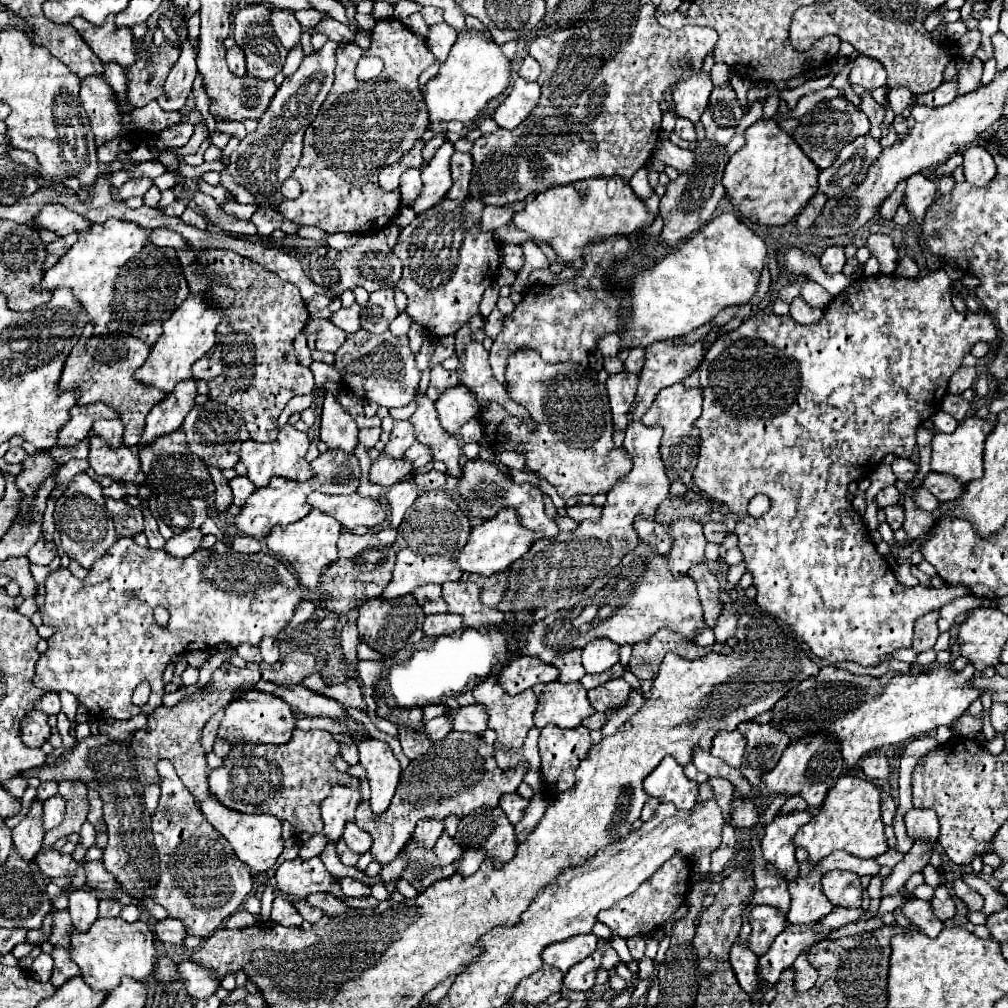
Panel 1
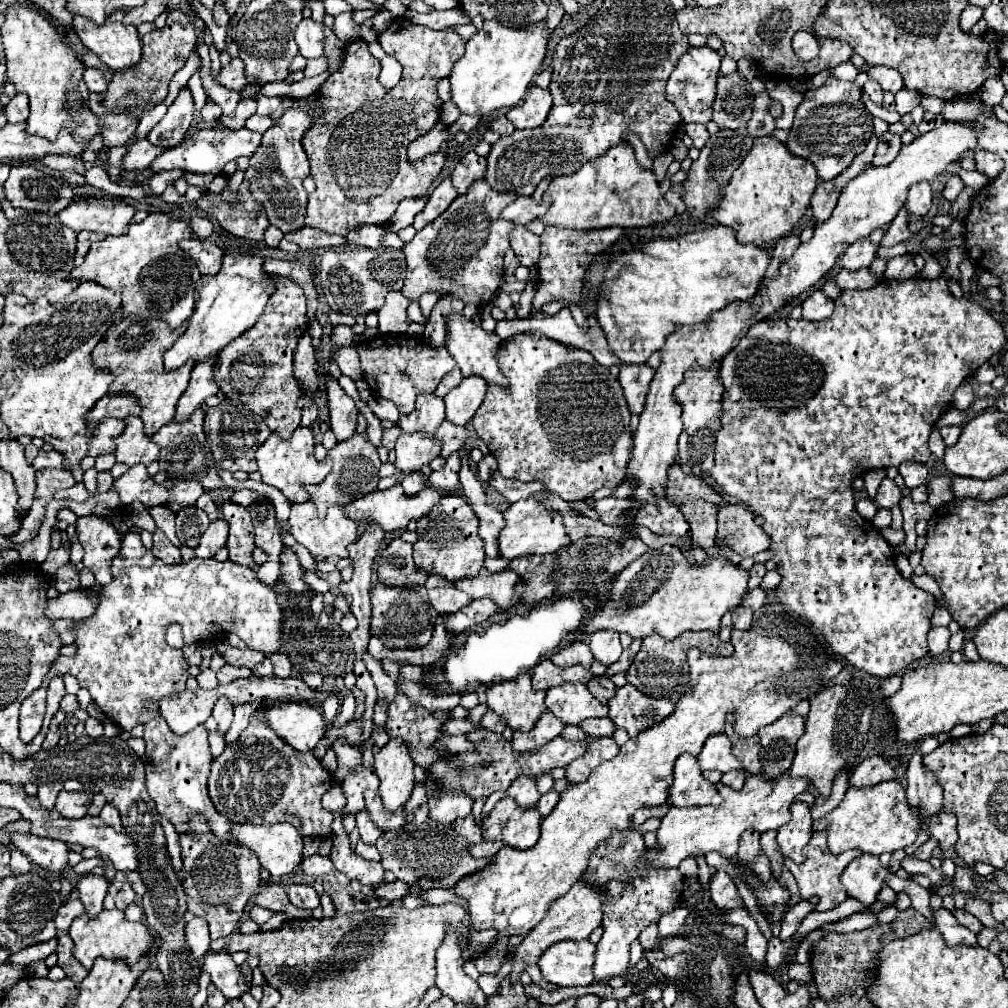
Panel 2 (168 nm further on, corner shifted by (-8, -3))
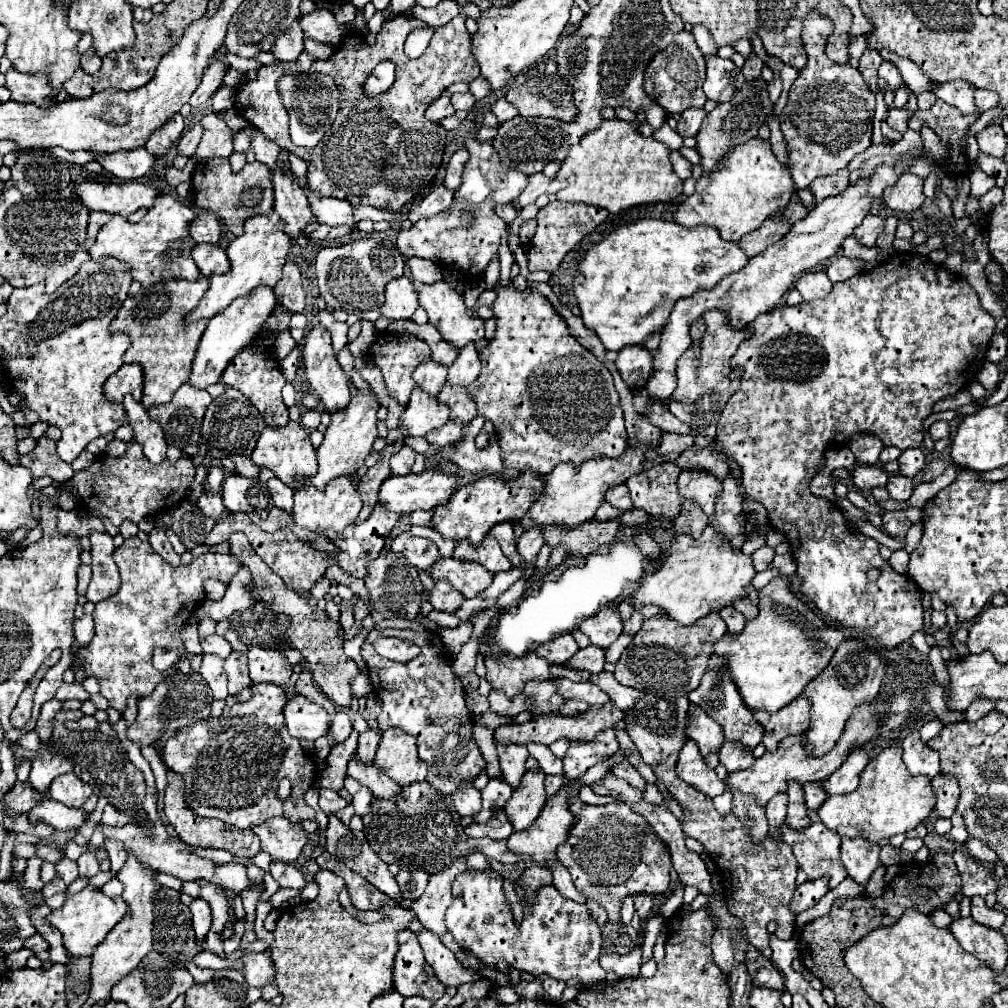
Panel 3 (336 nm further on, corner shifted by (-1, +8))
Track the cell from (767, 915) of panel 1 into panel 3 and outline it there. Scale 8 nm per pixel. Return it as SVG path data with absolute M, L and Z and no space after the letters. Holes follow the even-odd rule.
M821 877L821 879L805 881L803 885L799 885L799 887L795 889L795 895L793 895L791 903L789 903L791 913L797 913L797 915L799 915L801 911L813 907L813 905L829 891L827 881L829 881L829 877Z

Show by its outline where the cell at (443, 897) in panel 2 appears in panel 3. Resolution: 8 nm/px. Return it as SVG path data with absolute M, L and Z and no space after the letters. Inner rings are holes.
M493 869L489 871L463 871L453 881L453 903L445 913L445 925L449 927L453 939L461 945L461 949L471 951L481 963L497 967L499 971L507 971L509 967L515 967L519 971L527 971L533 977L549 975L553 979L579 979L583 985L597 985L607 979L607 973L599 967L601 957L601 931L599 925L593 921L585 905L579 905L567 897L563 897L553 885L541 887L537 895L537 905L533 911L527 911L521 925L515 925L511 911L505 907L505 895L503 895L503 879Z

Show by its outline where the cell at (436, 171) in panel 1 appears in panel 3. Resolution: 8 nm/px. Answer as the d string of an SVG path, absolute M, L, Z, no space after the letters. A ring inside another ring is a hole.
M437 185L431 189L431 193L417 205L409 211L407 219L411 223L417 223L419 219L425 219L425 217L431 217L435 213L441 213L447 209L447 205L451 205L451 199L453 199L453 191L447 189L445 185Z

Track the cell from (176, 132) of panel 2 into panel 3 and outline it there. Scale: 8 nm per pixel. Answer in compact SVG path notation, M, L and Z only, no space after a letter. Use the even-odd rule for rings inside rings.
M177 113L175 117L171 117L171 121L165 121L159 129L155 129L155 133L145 143L145 149L161 157L167 153L169 147L175 145L175 141L181 137L181 131L183 131L183 115Z

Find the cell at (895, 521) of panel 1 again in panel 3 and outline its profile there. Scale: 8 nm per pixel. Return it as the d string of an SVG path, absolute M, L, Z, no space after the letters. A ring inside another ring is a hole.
M895 475L887 483L887 491L889 491L891 499L895 499L895 501L909 501L911 491L913 491L913 479L903 477L903 475Z

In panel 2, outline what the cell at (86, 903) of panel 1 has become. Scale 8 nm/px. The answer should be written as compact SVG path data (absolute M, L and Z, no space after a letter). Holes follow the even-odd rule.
M86 874L76 884L76 890L80 892L80 900L84 902L84 908L88 916L96 916L102 910L102 902L108 890L108 880L96 874Z

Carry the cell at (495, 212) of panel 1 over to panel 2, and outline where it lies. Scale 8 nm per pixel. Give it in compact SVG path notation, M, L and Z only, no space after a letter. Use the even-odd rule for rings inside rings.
M522 196L516 202L512 202L508 208L502 210L502 218L504 220L512 220L514 224L528 224L530 220L540 218L546 212L546 208L532 200L530 196Z

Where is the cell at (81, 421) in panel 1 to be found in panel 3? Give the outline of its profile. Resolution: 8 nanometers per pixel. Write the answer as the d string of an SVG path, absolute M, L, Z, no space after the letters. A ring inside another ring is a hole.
M123 365L117 373L113 373L105 385L105 397L111 403L121 403L127 393L133 395L135 401L141 401L141 383L143 383L143 371L139 365Z

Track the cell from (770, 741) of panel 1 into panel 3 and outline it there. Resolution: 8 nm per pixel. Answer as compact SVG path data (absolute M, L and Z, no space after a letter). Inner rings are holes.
M801 695L791 705L779 709L779 713L755 713L757 721L763 725L763 745L767 751L775 751L779 743L789 735L801 735L809 727L809 701Z

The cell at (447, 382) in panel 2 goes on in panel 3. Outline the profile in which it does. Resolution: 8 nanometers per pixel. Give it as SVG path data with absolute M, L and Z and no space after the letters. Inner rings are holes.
M439 341L439 343L433 347L431 359L433 359L435 363L443 365L443 367L451 367L453 361L455 361L455 357L457 357L457 349L453 349L453 347L451 347L449 343L445 343L445 341Z

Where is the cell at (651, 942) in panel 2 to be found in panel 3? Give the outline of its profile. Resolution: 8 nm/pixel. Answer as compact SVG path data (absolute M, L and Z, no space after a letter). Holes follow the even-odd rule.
M637 893L637 895L633 895L633 899L635 899L635 911L637 911L637 915L645 921L645 919L649 917L651 909L653 909L653 901L651 901L651 897Z

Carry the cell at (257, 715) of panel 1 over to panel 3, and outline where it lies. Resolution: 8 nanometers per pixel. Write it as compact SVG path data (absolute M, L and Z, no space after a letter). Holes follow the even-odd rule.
M303 695L289 697L283 715L291 737L297 739L315 741L317 737L325 735L329 729L329 719L325 709Z

